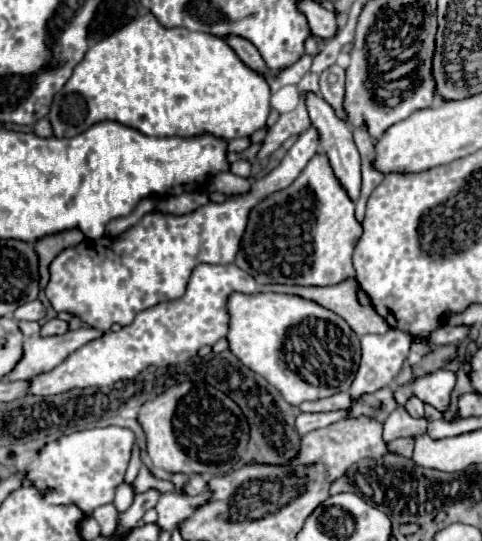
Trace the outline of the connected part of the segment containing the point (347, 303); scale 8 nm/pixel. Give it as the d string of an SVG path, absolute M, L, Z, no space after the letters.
M346 278L334 286L284 286L284 284L268 284L260 288L262 292L290 292L308 300L318 302L320 306L342 316L350 328L358 334L384 334L390 326L374 308L364 308L356 294L358 282L354 278Z

